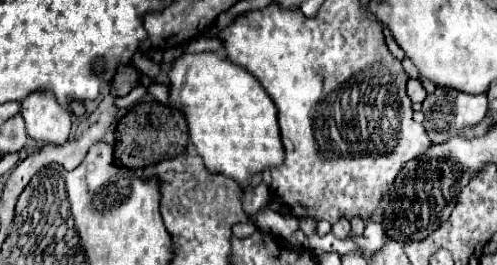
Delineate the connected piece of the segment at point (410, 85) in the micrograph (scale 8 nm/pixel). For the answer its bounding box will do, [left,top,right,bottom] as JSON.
[406,79,426,103]

